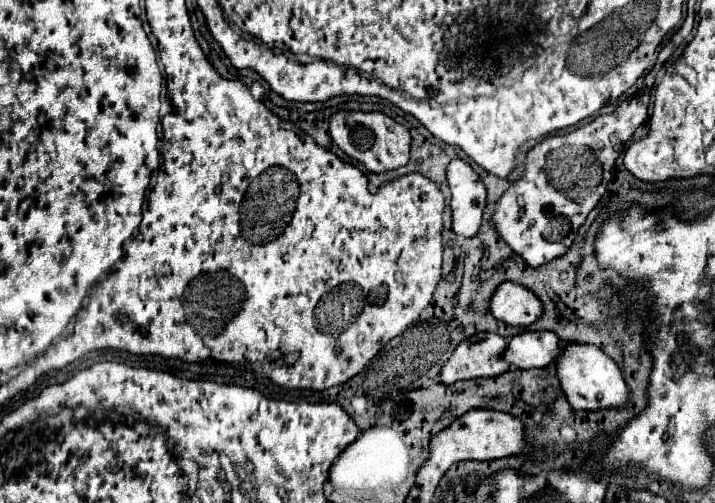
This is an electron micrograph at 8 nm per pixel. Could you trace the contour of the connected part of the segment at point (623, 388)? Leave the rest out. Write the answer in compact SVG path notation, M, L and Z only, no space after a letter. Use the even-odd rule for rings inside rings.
M567 341L561 347L561 357L555 361L555 371L557 379L561 383L561 389L569 401L569 405L577 411L595 411L595 409L605 409L605 407L623 407L629 389L623 381L621 369L613 359L609 359L599 347L595 345L583 345L575 341Z

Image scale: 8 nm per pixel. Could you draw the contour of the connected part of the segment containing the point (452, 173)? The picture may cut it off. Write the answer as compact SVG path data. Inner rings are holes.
M455 157L447 165L447 185L451 189L451 231L455 235L473 237L479 231L485 207L485 187L481 177L469 163Z

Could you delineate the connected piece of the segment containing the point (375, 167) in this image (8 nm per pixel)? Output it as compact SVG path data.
M337 111L329 119L329 135L343 153L359 163L365 163L371 173L391 171L403 167L409 161L409 131L379 111Z

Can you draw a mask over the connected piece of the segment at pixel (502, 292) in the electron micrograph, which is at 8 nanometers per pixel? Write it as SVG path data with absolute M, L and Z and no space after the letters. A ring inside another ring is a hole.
M505 281L493 293L489 309L495 319L499 319L507 325L527 327L541 315L543 305L535 297L535 293L529 291L527 287Z

